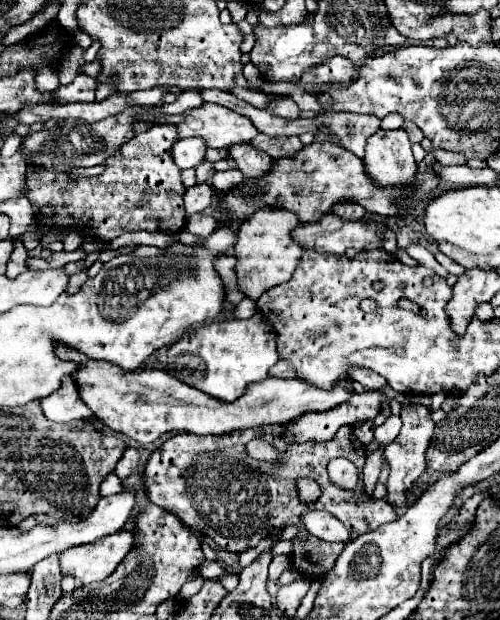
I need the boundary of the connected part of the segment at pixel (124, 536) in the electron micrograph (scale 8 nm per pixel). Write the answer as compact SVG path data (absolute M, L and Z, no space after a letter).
M121 529L95 543L71 547L61 553L61 573L73 575L83 585L103 581L127 557L135 545L135 533Z

